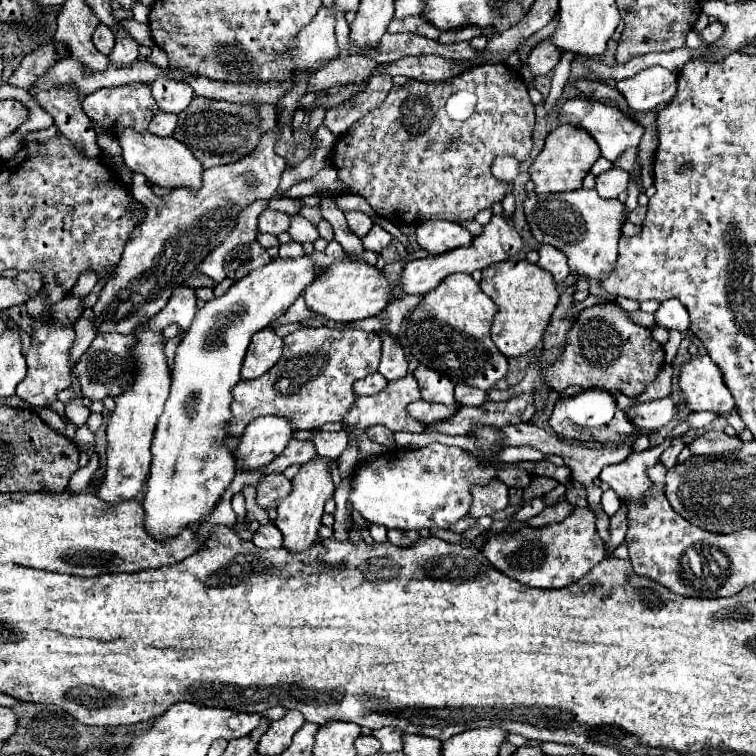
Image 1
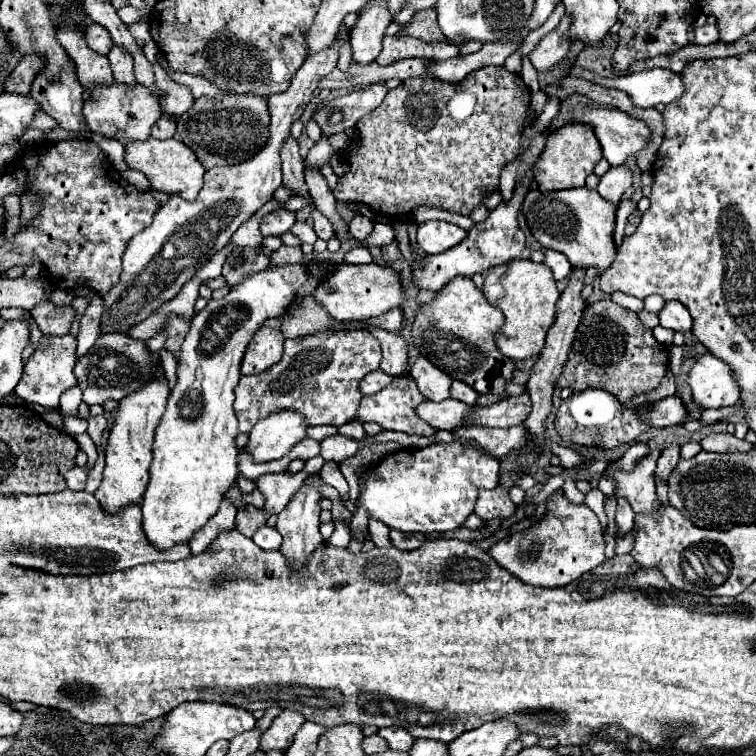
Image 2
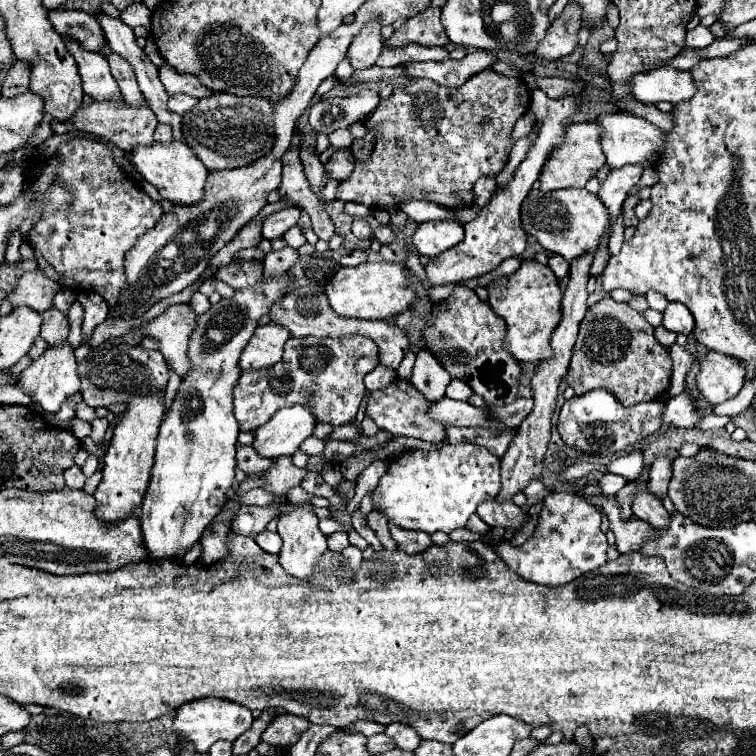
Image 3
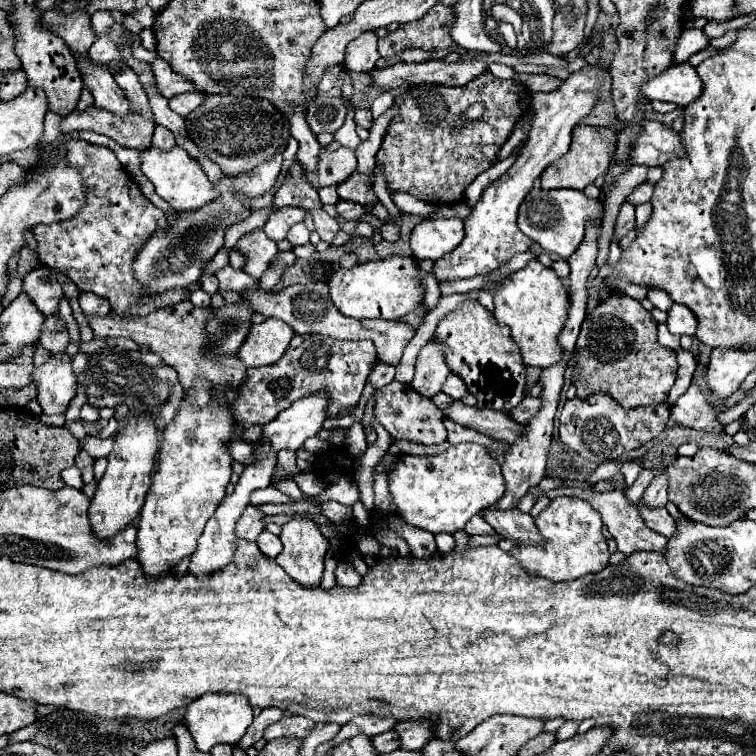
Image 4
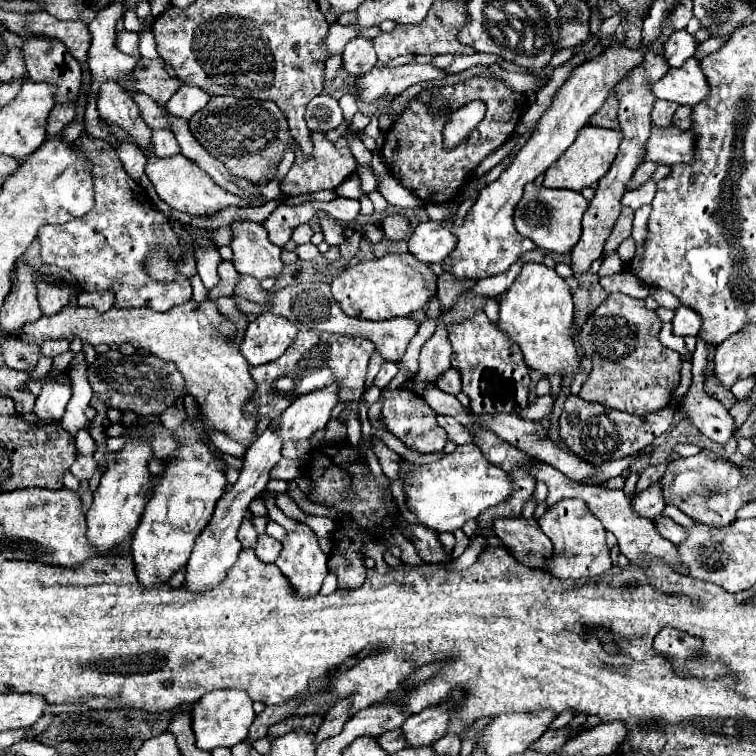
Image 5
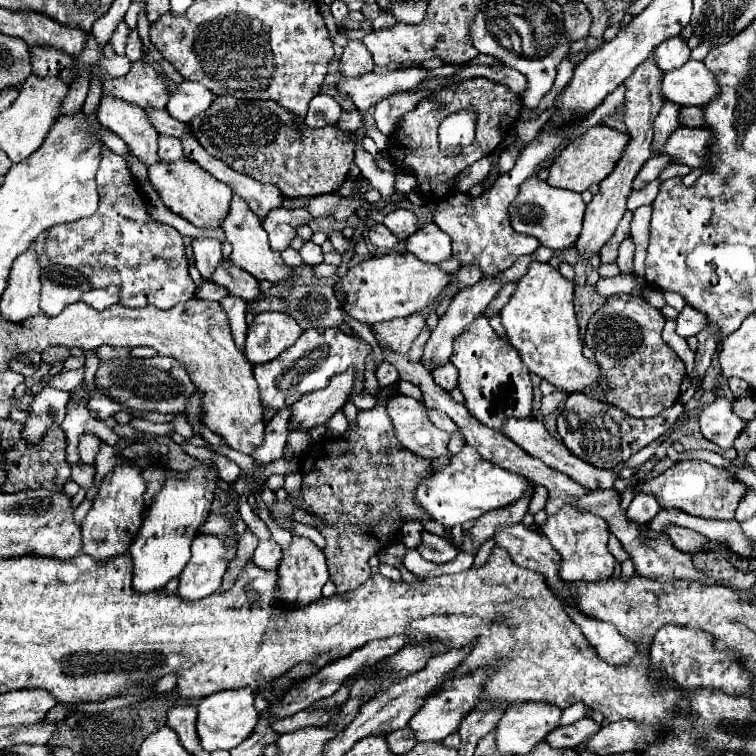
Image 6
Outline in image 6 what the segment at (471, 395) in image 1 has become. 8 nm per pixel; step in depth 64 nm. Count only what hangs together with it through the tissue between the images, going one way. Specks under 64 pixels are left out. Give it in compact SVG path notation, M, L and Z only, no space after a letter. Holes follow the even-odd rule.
M444 364L444 366L436 368L436 370L432 370L432 376L434 376L434 382L440 384L440 388L444 388L446 392L450 392L450 390L456 388L458 370L452 364Z

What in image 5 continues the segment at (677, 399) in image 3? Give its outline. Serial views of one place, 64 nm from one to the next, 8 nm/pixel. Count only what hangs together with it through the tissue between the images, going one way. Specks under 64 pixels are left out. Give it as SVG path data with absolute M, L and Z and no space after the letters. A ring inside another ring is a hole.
M698 338L696 350L692 354L692 386L688 394L680 400L678 412L688 418L704 436L712 438L714 442L726 444L734 434L734 418L730 412L714 398L710 398L702 388L704 368L706 368L708 344Z

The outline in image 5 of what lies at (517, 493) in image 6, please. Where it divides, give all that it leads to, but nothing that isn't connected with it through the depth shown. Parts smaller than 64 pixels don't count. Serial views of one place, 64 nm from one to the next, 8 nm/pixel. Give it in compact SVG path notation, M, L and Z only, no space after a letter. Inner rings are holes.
M462 444L452 454L442 454L432 464L416 466L404 476L404 506L418 522L434 532L454 532L470 518L478 518L486 508L504 502L512 494L512 484L504 470L488 462L474 444Z

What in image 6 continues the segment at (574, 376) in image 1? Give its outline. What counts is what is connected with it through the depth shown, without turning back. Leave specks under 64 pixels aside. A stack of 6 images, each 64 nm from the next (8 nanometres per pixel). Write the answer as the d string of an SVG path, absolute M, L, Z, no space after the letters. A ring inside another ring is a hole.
M610 296L590 318L584 334L584 342L596 350L596 362L600 374L604 374L604 382L608 382L608 390L604 390L604 394L584 392L636 418L658 416L664 408L670 408L678 400L686 368L678 354L662 342L662 326L664 318L660 310L652 308L642 296Z

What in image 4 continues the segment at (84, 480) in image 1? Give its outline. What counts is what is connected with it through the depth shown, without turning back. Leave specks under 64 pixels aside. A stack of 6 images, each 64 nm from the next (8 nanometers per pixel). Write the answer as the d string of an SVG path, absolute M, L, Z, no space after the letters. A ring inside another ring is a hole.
M76 466L64 470L64 472L62 472L62 480L64 480L68 486L72 486L72 488L82 488L82 486L84 486L84 482L82 482L82 472L80 472Z

